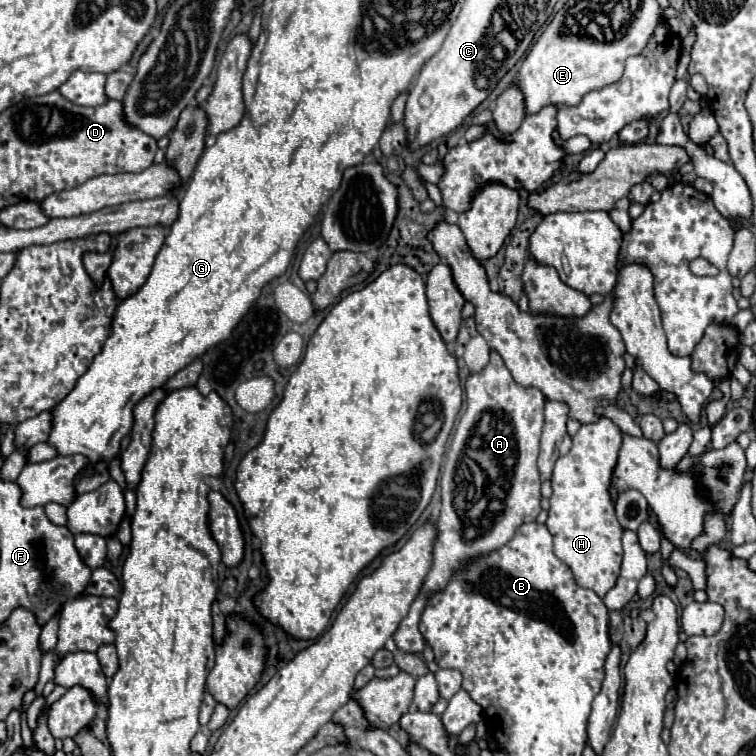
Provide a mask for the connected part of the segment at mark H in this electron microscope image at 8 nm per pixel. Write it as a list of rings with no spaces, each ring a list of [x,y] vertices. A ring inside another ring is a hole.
[[[602,418],[594,424],[584,424],[572,438],[572,450],[566,456],[560,456],[552,474],[552,496],[550,496],[550,510],[546,526],[554,538],[554,554],[572,570],[574,580],[582,588],[594,590],[600,598],[606,596],[606,592],[616,584],[616,578],[620,574],[622,564],[622,526],[618,526],[614,504],[610,498],[610,478],[616,466],[618,458],[618,446],[622,442],[620,428],[608,420]]]

